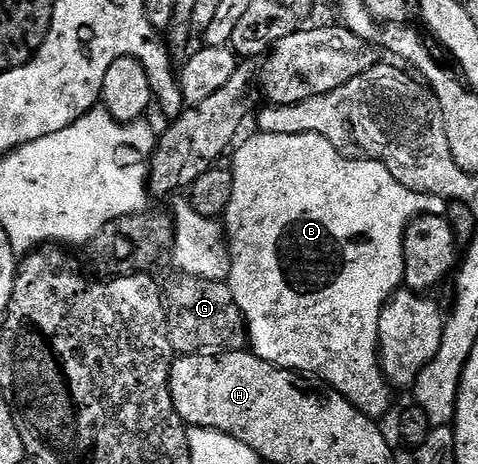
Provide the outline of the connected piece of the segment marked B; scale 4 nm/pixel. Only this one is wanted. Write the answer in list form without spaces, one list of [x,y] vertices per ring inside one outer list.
[[[257,133],[245,142],[242,140],[236,146],[237,154],[231,158],[233,166],[233,178],[235,187],[231,195],[231,203],[227,207],[223,224],[225,233],[229,236],[229,257],[225,257],[225,233],[220,229],[220,224],[211,223],[208,217],[189,215],[185,225],[177,225],[177,247],[175,261],[179,266],[185,265],[184,272],[189,275],[207,275],[212,281],[225,281],[233,293],[237,294],[237,302],[241,308],[241,314],[245,316],[247,341],[251,351],[267,363],[279,366],[280,369],[292,369],[306,375],[316,375],[328,385],[350,401],[355,408],[363,411],[368,417],[381,419],[381,416],[389,409],[389,392],[391,386],[385,380],[385,374],[381,372],[379,360],[379,346],[377,344],[377,324],[379,315],[383,311],[387,295],[392,295],[402,288],[405,275],[405,256],[403,255],[403,241],[405,239],[405,227],[414,217],[422,215],[442,216],[446,212],[447,202],[444,197],[436,197],[430,193],[416,193],[403,183],[399,183],[387,171],[387,167],[378,161],[358,159],[353,155],[346,155],[342,150],[335,148],[327,139],[323,139],[314,133],[303,135],[267,135]]]

